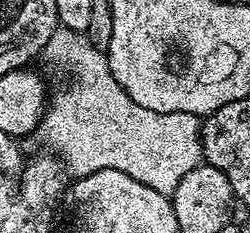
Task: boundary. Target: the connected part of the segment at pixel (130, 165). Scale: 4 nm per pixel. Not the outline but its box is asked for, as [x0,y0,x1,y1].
[36,26,203,196]

